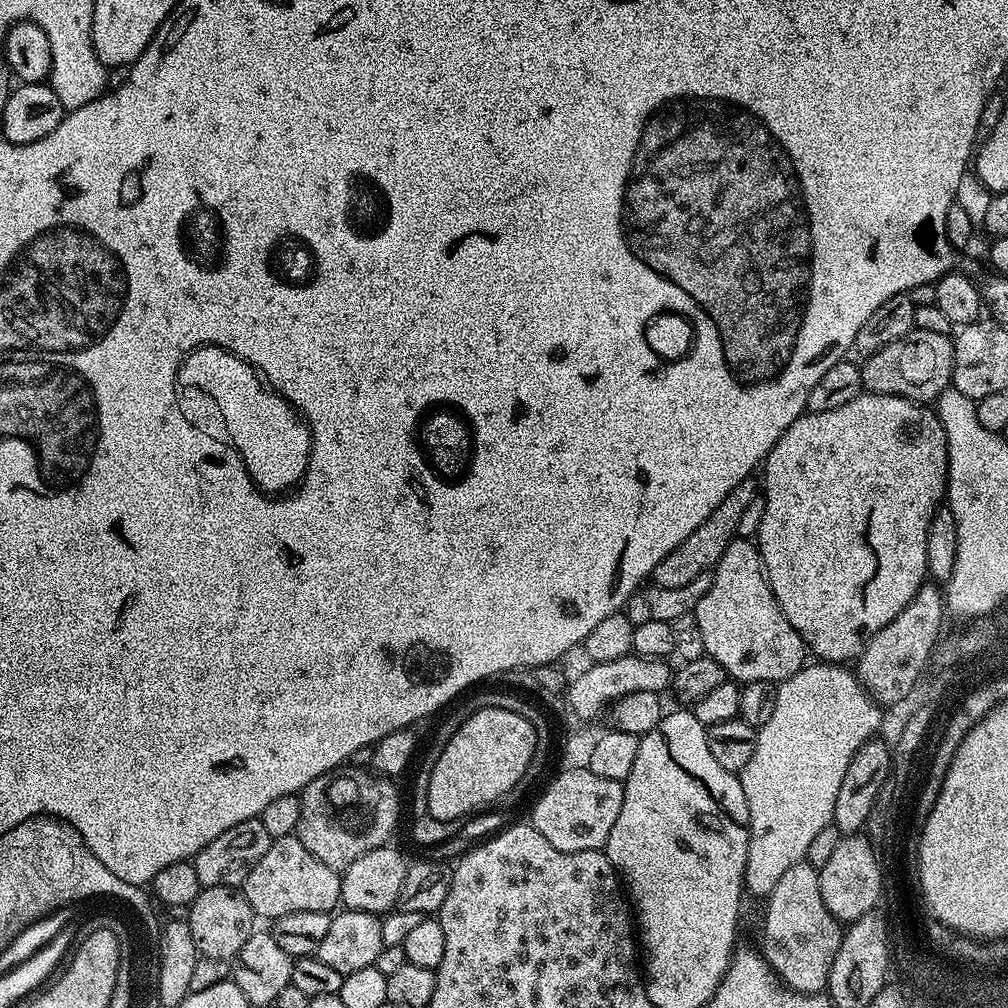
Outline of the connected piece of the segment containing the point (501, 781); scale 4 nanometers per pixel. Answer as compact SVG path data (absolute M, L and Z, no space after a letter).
M486 708L470 715L458 726L454 738L439 755L430 772L427 815L443 820L463 821L464 816L507 797L515 789L534 755L536 731L521 714Z

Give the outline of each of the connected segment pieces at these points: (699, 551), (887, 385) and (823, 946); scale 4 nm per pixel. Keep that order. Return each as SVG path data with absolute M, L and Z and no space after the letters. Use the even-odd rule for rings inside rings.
M749 478L738 482L738 486L734 486L734 490L726 494L726 498L722 498L718 510L714 510L714 514L710 514L710 518L706 518L706 522L702 522L702 526L698 526L698 530L694 530L694 534L686 538L686 542L674 546L674 550L670 550L670 554L666 554L666 558L662 558L658 566L654 566L650 577L651 583L667 588L677 588L694 582L698 574L712 572L716 563L722 558L726 546L730 546L730 542L737 539L738 522L758 494L758 484L754 481L755 479Z
M912 329L898 342L884 346L859 367L867 392L902 396L916 403L930 404L951 385L953 339L949 336Z
M807 862L792 864L766 898L762 955L777 980L797 992L820 994L827 989L830 968L838 954L845 929L822 902L820 873Z

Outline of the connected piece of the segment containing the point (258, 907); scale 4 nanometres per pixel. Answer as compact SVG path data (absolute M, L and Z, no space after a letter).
M290 835L272 841L258 866L246 874L242 891L253 913L257 917L265 916L265 921L271 922L282 918L282 914L294 914L298 910L331 913L340 904L340 877L337 869L326 866L326 862L318 862L295 835Z

